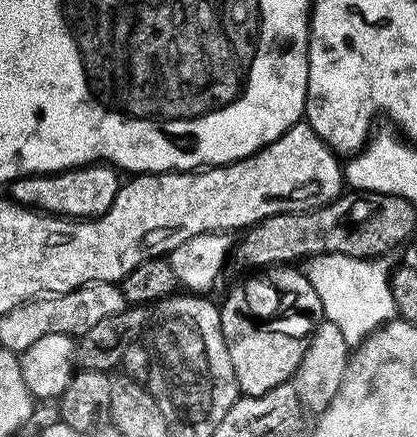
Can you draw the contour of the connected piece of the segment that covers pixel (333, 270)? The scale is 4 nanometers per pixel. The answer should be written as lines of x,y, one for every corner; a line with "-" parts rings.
318,256
312,261
311,279
325,307
324,319
343,330
350,349
356,350
378,332
398,319
391,268
384,259
353,260
350,256

